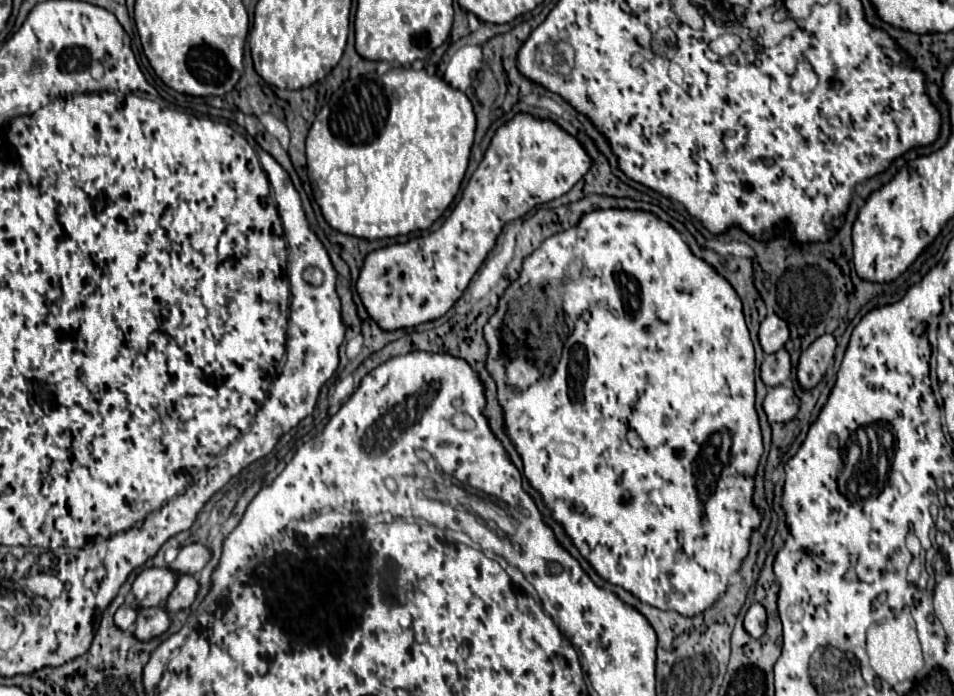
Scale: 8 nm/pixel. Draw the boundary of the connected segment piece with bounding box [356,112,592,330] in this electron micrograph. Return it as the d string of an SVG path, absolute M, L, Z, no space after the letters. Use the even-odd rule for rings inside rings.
M524 112L516 114L494 132L480 166L476 168L462 192L462 200L450 212L442 228L424 236L410 238L404 244L392 244L374 250L366 256L356 288L372 320L376 320L382 330L398 330L444 316L460 298L470 278L492 250L502 226L510 220L524 216L536 204L544 204L566 194L590 170L590 166L592 158L576 136L572 136L552 120L540 120Z

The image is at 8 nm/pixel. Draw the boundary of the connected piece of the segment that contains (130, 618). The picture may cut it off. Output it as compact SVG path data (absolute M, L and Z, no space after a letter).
M126 602L126 604L122 604L120 608L118 608L118 612L114 614L114 622L116 622L116 626L120 628L120 630L130 630L130 626L136 622L136 608L130 604L130 602Z

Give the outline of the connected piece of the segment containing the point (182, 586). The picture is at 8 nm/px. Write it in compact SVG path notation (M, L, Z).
M190 574L178 576L176 588L168 596L166 610L168 612L176 612L176 610L182 610L182 608L190 608L192 602L196 600L198 590L200 590L200 584L194 580L194 576L190 576Z

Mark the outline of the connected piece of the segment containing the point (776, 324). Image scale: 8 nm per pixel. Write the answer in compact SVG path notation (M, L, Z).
M768 314L760 324L760 334L758 336L760 336L760 344L762 344L764 352L772 354L788 342L790 328L788 328L786 320L782 320L780 316Z

